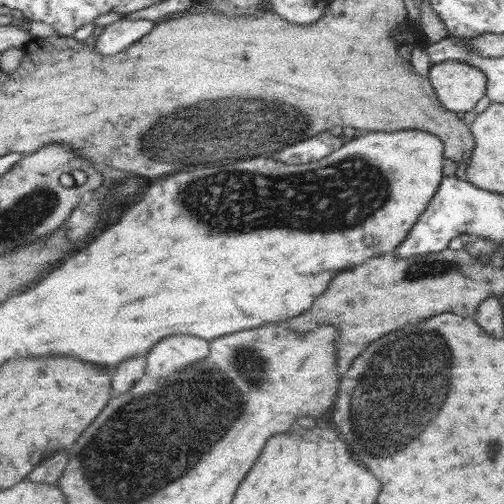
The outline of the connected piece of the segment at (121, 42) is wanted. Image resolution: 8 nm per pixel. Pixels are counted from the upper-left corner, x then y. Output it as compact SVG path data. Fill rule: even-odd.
M122 18L106 26L104 32L93 40L95 48L102 54L118 54L148 36L158 24L154 20Z

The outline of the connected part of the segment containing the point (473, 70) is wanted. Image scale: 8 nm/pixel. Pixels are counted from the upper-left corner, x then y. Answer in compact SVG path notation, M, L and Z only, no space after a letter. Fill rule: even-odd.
M448 60L432 64L427 74L436 97L452 112L470 112L487 95L486 75L471 64Z

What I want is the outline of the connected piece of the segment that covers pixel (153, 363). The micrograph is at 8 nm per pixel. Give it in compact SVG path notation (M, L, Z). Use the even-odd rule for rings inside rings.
M199 336L166 337L156 344L147 357L147 374L157 379L172 376L209 354L209 341Z

